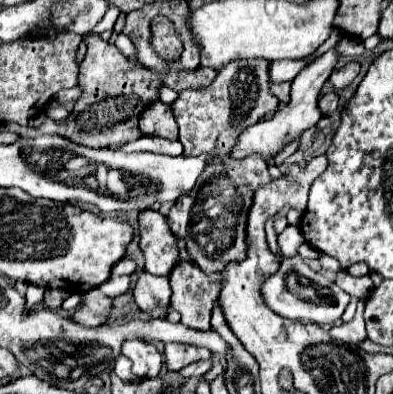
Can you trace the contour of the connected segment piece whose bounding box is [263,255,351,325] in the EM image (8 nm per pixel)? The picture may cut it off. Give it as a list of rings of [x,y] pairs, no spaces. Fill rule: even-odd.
[[[299,255],[281,261],[281,269],[271,279],[267,279],[263,283],[263,297],[265,297],[267,305],[271,309],[275,309],[275,313],[279,313],[279,315],[283,315],[287,319],[299,319],[299,321],[305,321],[305,323],[311,321],[311,323],[317,323],[317,325],[333,325],[343,315],[343,311],[349,305],[351,297],[343,289],[339,289],[335,283],[331,283],[331,281],[327,281],[327,295],[331,297],[331,301],[325,301],[325,293],[323,291],[319,291],[319,301],[309,301],[309,299],[303,299],[299,295],[293,295],[289,291],[289,287],[287,287],[287,277],[289,277],[289,273],[303,277],[303,265],[305,263],[303,263],[303,259]]]

